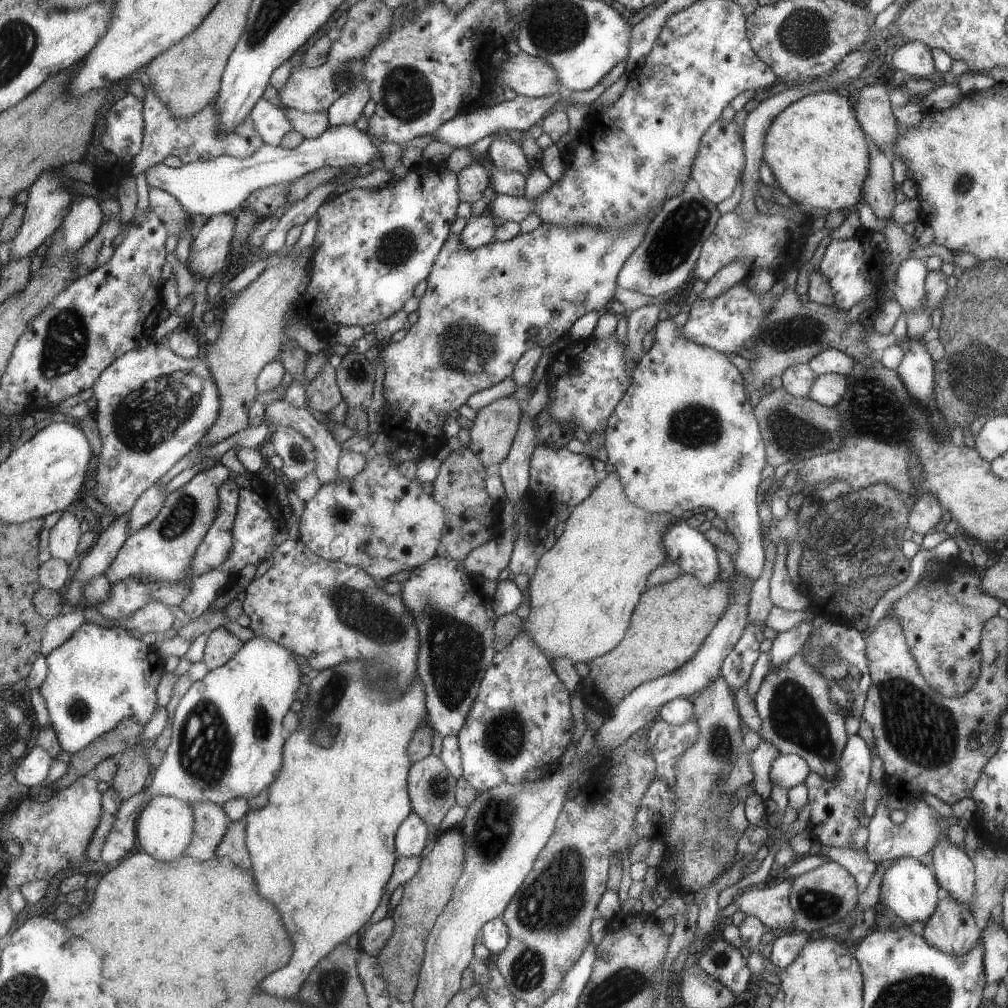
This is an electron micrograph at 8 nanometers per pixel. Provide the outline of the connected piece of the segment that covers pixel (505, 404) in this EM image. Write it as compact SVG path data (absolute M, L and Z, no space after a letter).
M507 396L493 400L477 411L477 415L471 421L471 428L468 429L469 444L467 444L467 448L482 460L483 466L495 470L496 466L510 452L514 434L517 432L521 420L521 408L522 404L519 401Z

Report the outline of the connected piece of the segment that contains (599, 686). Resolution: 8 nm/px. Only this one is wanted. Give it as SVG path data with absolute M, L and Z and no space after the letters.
M682 573L669 582L646 588L619 644L587 663L589 671L581 678L583 686L589 686L591 680L599 698L613 710L639 685L669 674L689 661L726 612L730 598L731 589L723 576L711 582L711 586L703 586L695 575Z

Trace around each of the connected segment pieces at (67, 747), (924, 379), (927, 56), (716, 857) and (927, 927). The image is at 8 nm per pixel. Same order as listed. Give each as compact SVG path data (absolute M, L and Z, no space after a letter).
M85 622L65 644L47 656L47 662L48 675L39 692L46 701L50 722L61 741L62 750L71 755L77 754L91 742L113 730L123 718L133 718L135 722L144 725L157 708L155 688L163 672L159 658L155 668L155 652L149 650L142 641L137 644L137 640L131 638L123 627L105 628Z
M919 340L902 341L903 358L895 369L913 398L927 401L934 392L934 361Z
M905 41L892 54L892 70L904 72L909 78L944 79L933 66L930 48L923 42Z
M718 676L711 686L705 686L691 698L699 734L694 744L675 762L677 792L674 803L677 809L660 839L665 846L664 858L654 868L656 884L664 882L681 894L697 892L717 874L725 873L735 854L737 836L731 836L730 826L734 795L723 794L723 800L719 800L719 792L713 788L719 774L723 778L729 774L731 762L741 752L741 720L729 687L726 679Z
M942 893L938 908L927 918L927 922L924 922L921 936L937 950L943 951L945 954L961 956L977 945L982 932L979 924L975 922L972 910L969 910L969 906L959 904L948 894Z

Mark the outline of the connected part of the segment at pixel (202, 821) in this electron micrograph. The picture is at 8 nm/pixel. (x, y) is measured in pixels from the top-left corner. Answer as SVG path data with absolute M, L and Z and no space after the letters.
M195 802L189 805L193 810L195 824L194 836L185 854L203 862L214 856L214 850L225 836L229 821L217 804Z

